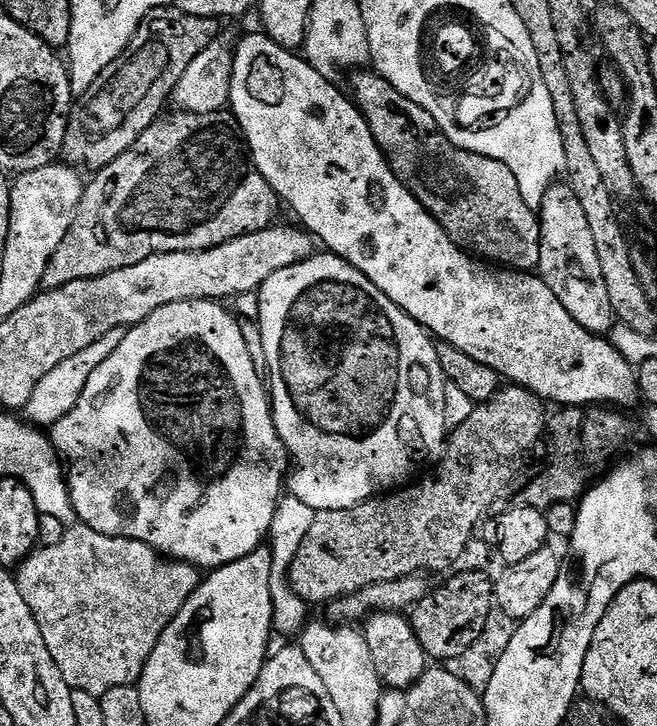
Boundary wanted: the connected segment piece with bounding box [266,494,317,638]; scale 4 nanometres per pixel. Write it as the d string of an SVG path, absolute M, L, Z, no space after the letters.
M291 494L281 495L278 506L274 510L274 522L270 522L270 530L266 537L267 547L272 550L272 573L270 574L270 598L272 599L272 627L275 635L299 637L303 632L305 624L309 623L310 605L307 600L303 600L297 592L292 589L292 584L288 580L288 571L298 558L298 550L302 542L306 539L306 533L310 531L310 526L314 526L314 518L317 511L302 498Z

